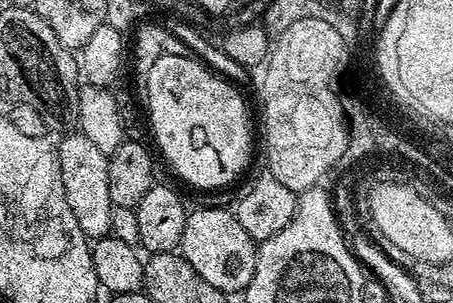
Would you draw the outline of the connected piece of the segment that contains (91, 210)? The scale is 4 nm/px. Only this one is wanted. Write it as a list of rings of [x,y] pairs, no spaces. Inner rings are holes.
[[[72,130],[58,141],[61,182],[65,186],[65,198],[69,198],[69,210],[77,218],[77,226],[89,238],[106,236],[111,231],[112,203],[109,198],[109,170],[107,169],[108,153],[97,150],[89,138],[78,130]]]

